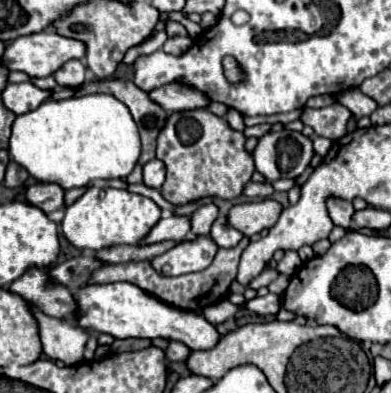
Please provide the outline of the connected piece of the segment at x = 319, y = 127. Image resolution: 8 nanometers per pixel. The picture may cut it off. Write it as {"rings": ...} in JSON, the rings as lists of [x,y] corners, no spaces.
{"rings":[[[333,103],[323,109],[303,109],[299,119],[303,121],[303,125],[313,127],[315,135],[335,141],[347,133],[345,125],[347,125],[349,117],[351,117],[351,113],[347,107],[343,107],[341,103]]]}

